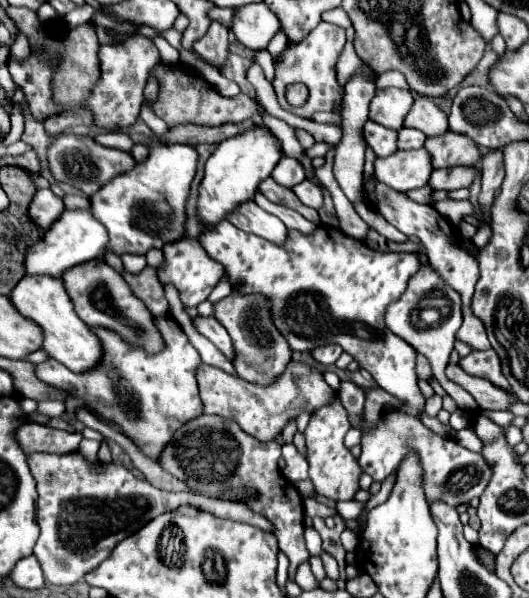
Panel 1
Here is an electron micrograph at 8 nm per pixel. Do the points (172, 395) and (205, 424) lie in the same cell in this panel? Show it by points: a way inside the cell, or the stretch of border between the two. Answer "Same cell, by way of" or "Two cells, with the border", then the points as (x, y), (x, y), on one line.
Two cells, with the border (157, 460), (159, 452), (164, 450), (165, 444), (174, 436), (174, 433), (184, 423), (203, 414)

